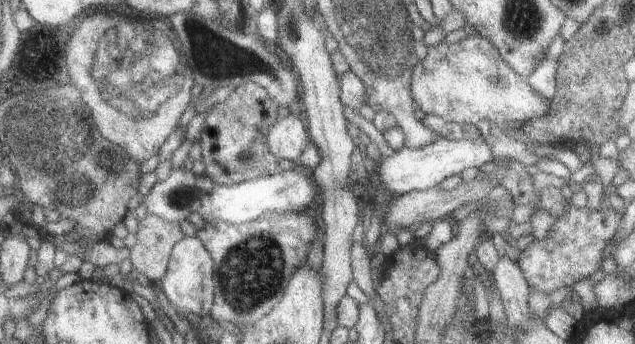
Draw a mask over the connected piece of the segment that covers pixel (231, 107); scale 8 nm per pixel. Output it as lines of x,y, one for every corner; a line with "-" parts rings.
254,81
244,83
210,112
201,138
203,162
208,177
221,185
237,185
283,171
279,158
268,142
268,132
282,120
282,116
278,114
280,105
265,86

